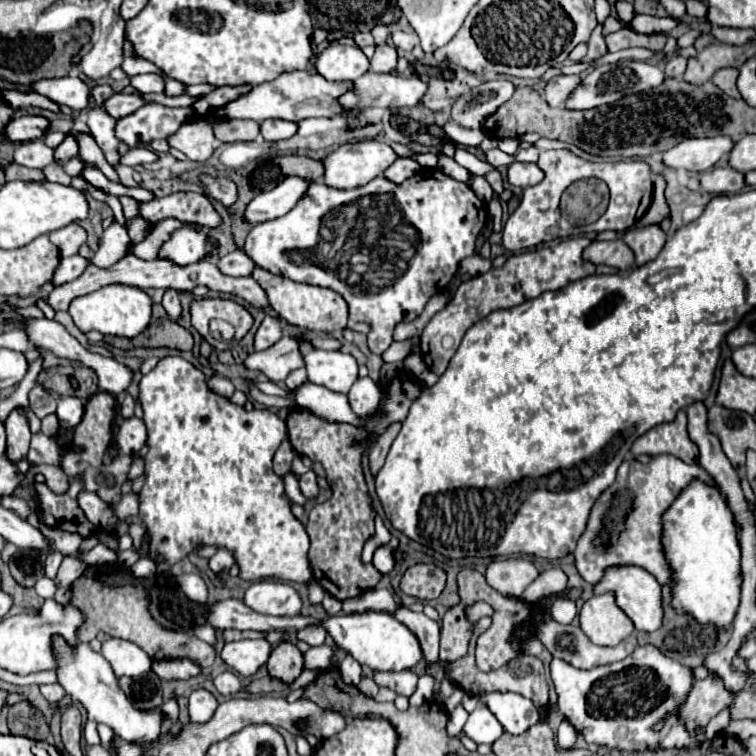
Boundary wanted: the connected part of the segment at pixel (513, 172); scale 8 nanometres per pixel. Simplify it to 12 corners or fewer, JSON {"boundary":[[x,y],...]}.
{"boundary":[[513,162],[507,178],[517,188],[529,188],[543,180],[537,164]]}

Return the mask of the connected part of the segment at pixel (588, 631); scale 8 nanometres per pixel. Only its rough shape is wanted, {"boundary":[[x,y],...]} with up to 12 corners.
{"boundary":[[613,594],[589,598],[581,630],[597,646],[617,646],[635,632]]}

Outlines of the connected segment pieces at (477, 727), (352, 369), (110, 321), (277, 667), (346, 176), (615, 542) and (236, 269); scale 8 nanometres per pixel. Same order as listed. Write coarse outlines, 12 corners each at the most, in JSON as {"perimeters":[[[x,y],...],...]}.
{"perimeters":[[[485,706],[469,714],[463,732],[477,744],[493,744],[503,726]],[[283,332],[301,342],[309,382],[349,392],[357,362],[339,350],[313,350],[305,332]],[[111,284],[73,298],[83,334],[133,338],[151,322],[141,288]],[[285,640],[273,648],[267,668],[291,684],[303,672],[303,654]],[[377,140],[323,158],[325,184],[347,190],[381,176],[399,156]],[[625,460],[573,556],[597,584],[635,564],[667,584],[659,516],[699,464]],[[241,250],[215,264],[225,276],[249,276],[253,260]]]}

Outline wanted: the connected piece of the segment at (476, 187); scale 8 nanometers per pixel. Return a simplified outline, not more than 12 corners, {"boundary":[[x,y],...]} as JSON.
{"boundary":[[483,176],[471,188],[482,201],[491,201],[494,191]]}

